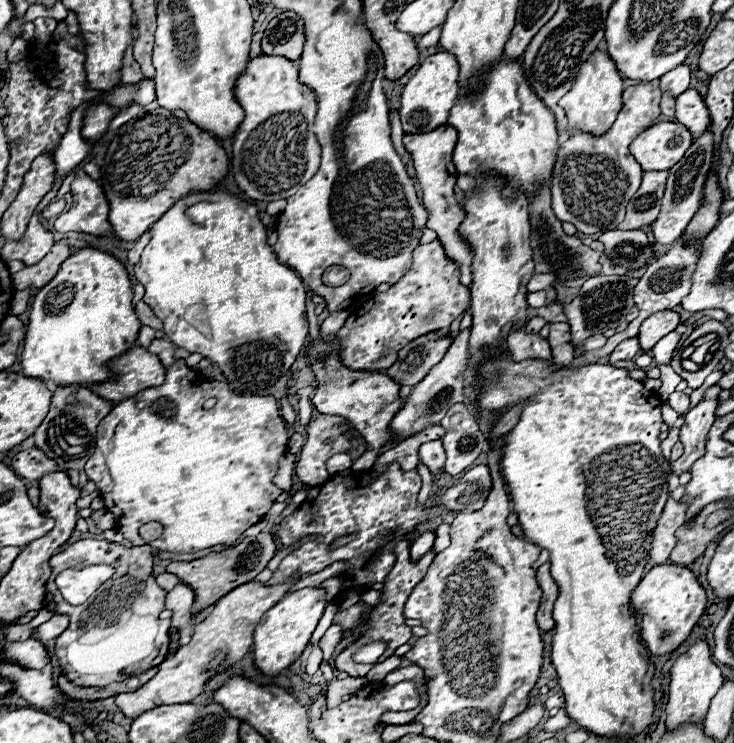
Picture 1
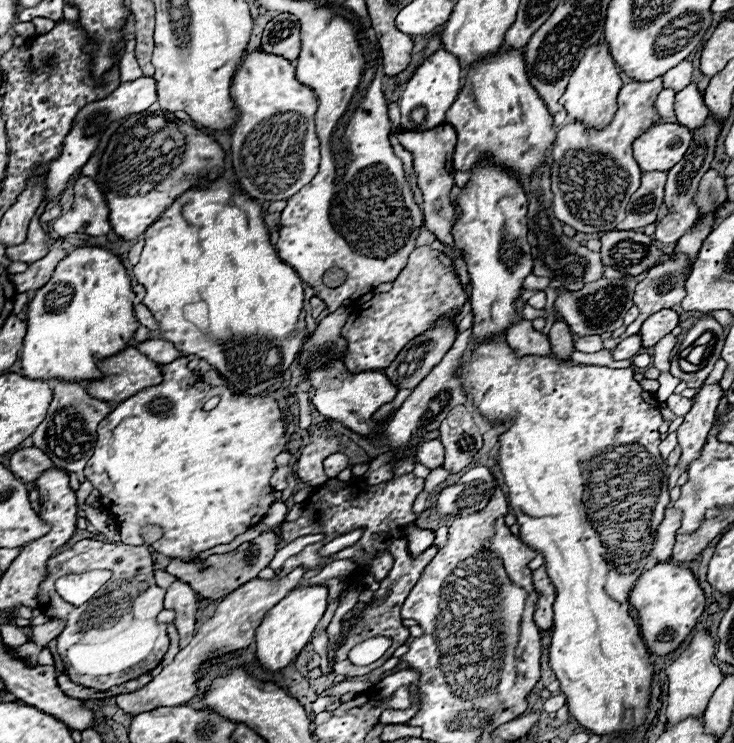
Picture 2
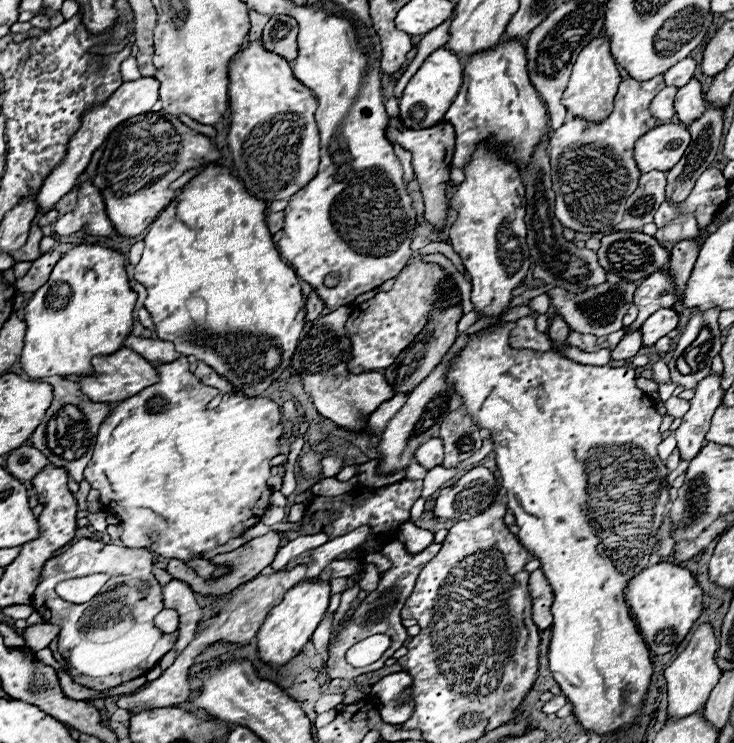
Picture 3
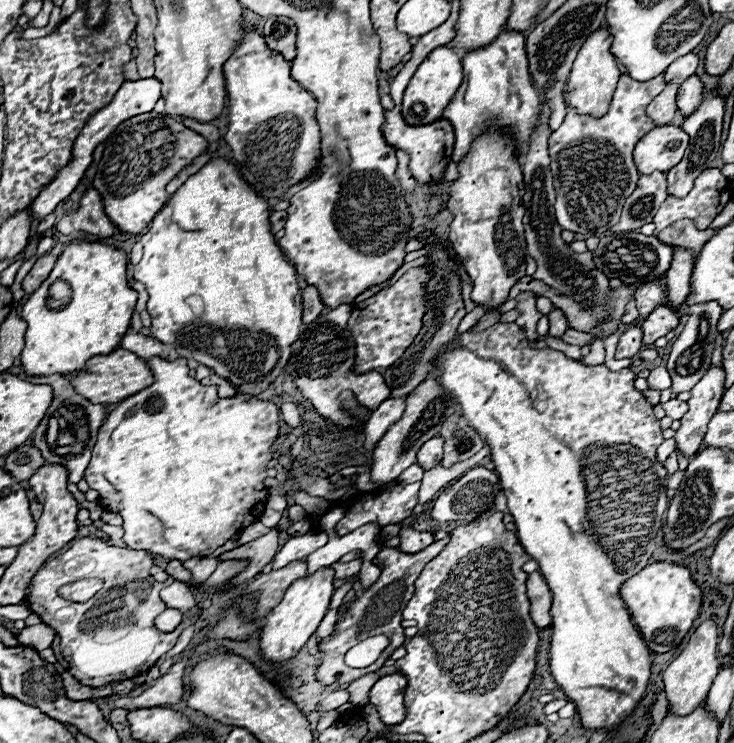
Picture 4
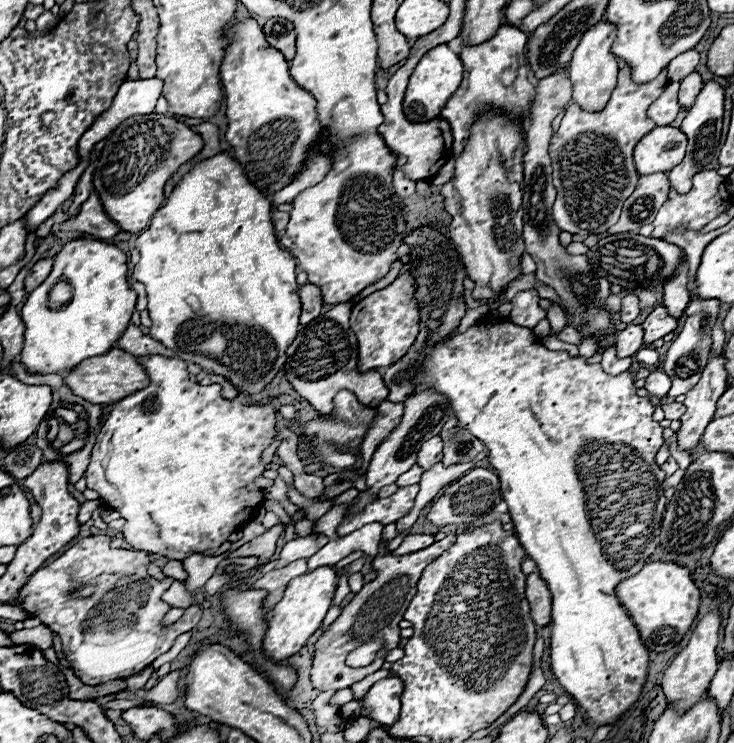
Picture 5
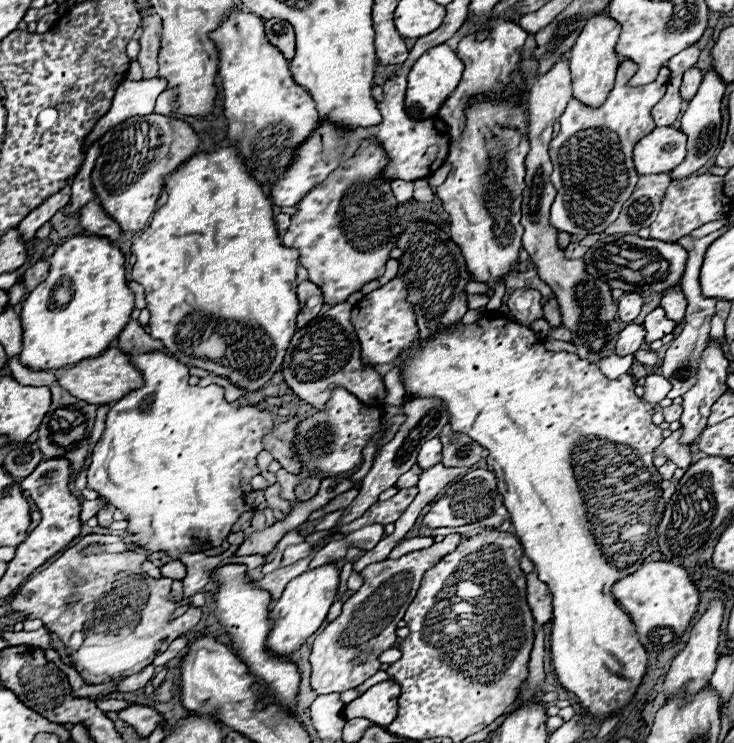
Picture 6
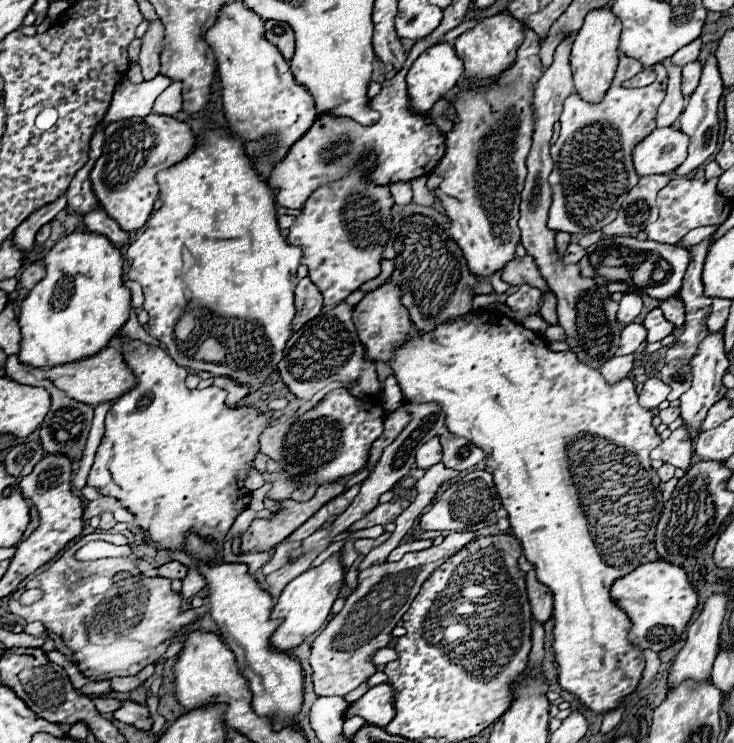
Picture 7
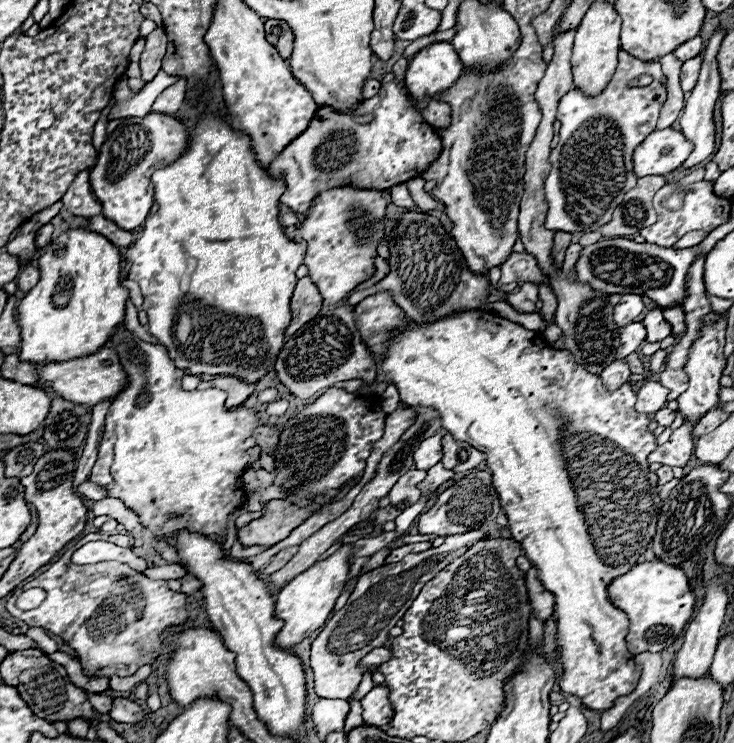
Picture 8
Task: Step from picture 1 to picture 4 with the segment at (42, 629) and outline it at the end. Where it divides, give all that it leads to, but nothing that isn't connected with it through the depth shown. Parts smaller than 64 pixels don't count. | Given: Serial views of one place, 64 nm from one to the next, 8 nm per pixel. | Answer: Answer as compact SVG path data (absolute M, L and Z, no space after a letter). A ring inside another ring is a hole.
M36 624L36 626L26 626L24 630L20 630L16 634L16 640L22 646L30 646L30 648L42 652L44 648L50 648L54 636L56 636L56 630L52 630L46 624Z

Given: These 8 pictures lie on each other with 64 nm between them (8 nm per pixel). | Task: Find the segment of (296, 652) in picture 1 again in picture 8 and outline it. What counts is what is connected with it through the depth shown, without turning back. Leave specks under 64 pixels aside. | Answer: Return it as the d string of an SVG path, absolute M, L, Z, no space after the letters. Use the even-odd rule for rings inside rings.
M344 544L340 550L336 550L332 556L328 556L326 560L316 562L314 566L310 566L308 570L304 570L302 574L298 574L296 578L292 578L278 594L276 600L276 618L284 620L284 628L280 630L280 634L276 636L276 644L280 648L292 648L294 644L302 642L306 636L310 636L314 630L318 630L320 626L324 626L324 622L328 620L338 596L342 594L346 580L348 580L348 572L350 572L350 558L356 554L356 546L352 544Z

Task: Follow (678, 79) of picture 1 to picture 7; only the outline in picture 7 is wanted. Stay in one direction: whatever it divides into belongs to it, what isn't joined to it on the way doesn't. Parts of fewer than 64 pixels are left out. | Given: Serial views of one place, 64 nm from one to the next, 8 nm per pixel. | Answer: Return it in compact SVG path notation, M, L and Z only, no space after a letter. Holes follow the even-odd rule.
M696 38L694 42L682 46L674 56L672 62L676 62L676 66L686 66L686 62L694 62L700 54L700 38Z

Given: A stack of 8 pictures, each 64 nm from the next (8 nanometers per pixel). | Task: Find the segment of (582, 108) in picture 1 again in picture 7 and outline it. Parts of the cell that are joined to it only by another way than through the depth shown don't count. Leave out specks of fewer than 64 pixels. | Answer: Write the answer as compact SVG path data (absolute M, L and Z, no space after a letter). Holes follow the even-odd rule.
M596 8L586 14L584 24L576 34L576 40L572 44L570 66L574 74L576 92L586 102L600 102L600 98L604 98L604 90L608 90L608 86L612 84L616 66L618 66L620 30L622 30L622 22L612 14L610 8Z

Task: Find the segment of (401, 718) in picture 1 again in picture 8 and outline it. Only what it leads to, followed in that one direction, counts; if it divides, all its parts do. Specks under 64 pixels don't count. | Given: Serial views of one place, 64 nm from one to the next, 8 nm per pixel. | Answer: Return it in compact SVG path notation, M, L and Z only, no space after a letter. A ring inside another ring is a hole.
M376 686L372 688L364 698L362 698L362 716L364 724L368 726L384 726L392 720L392 706L388 700L388 688L386 686Z

